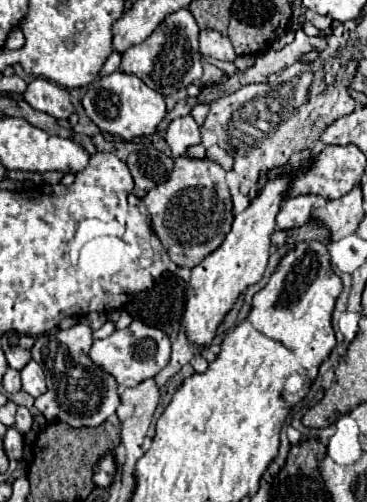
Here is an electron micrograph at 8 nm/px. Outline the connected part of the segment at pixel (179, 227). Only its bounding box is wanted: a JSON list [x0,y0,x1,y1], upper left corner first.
[143,159,233,267]

